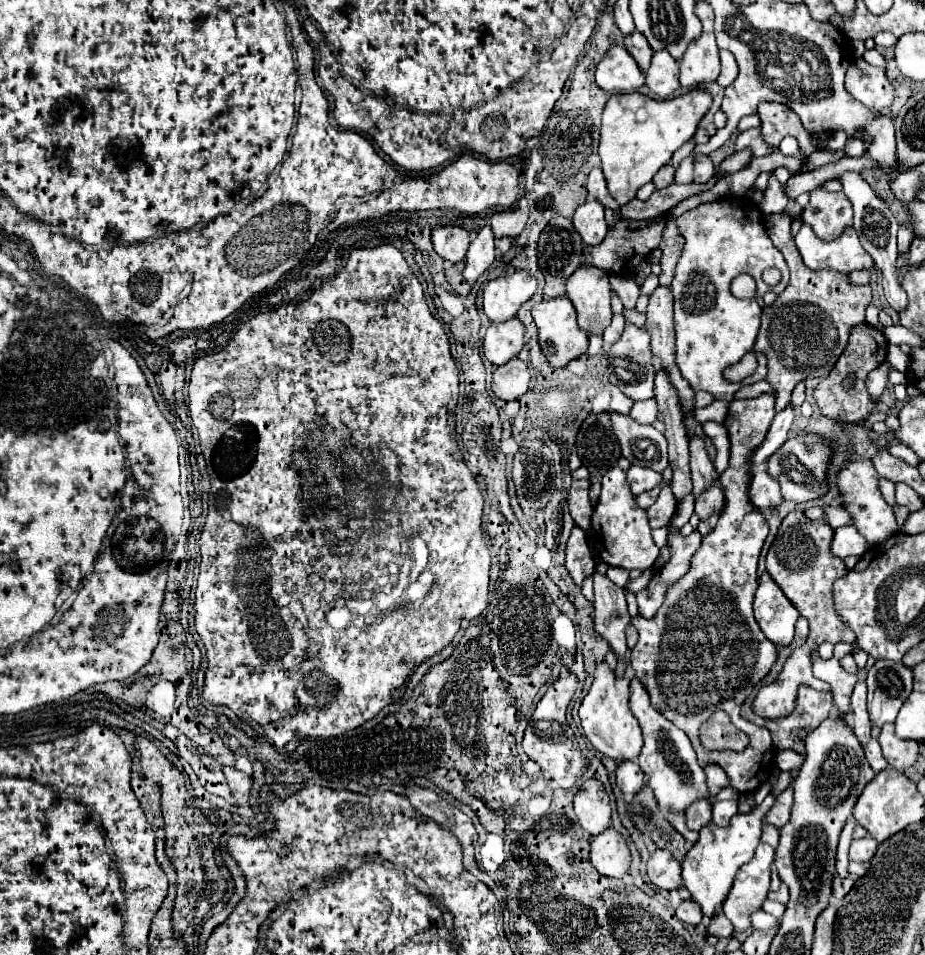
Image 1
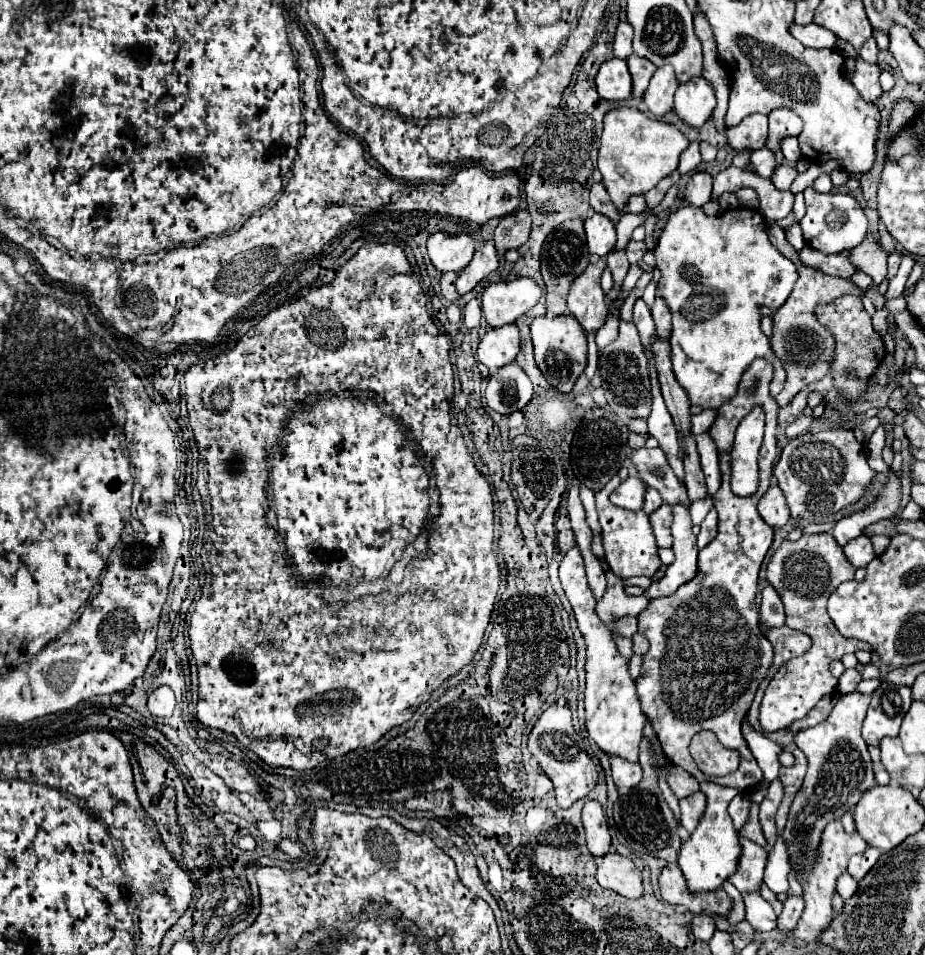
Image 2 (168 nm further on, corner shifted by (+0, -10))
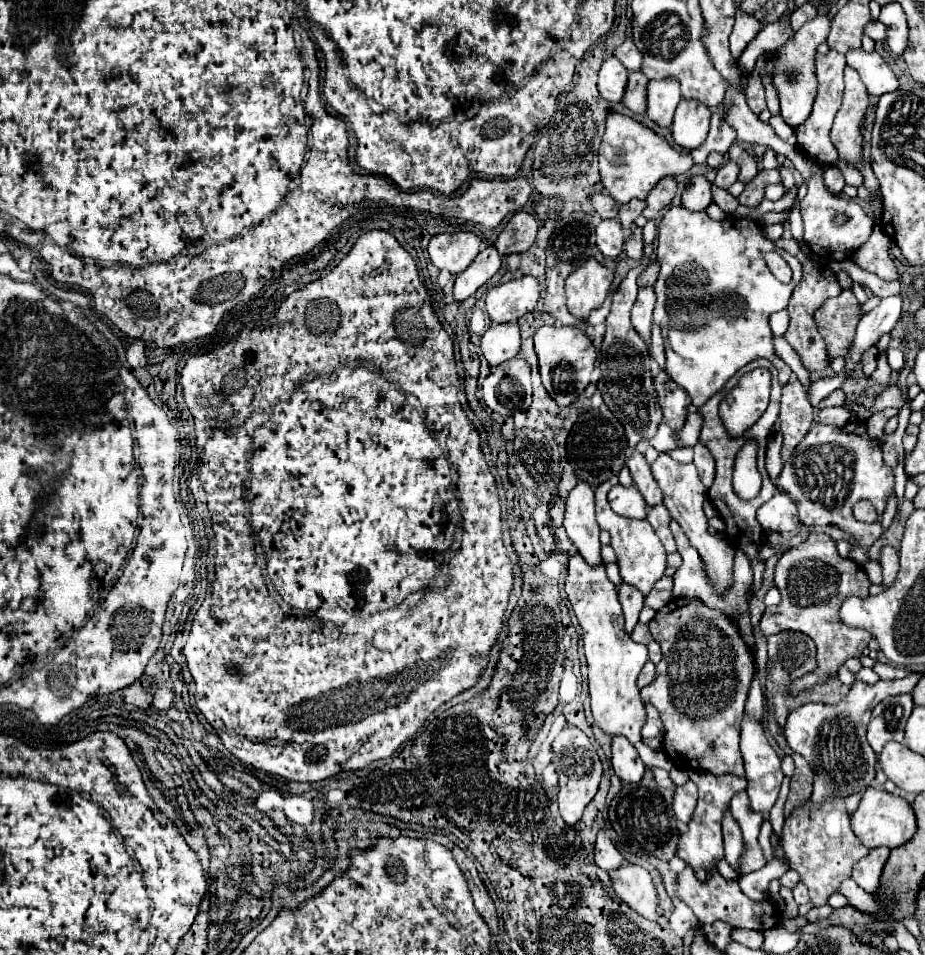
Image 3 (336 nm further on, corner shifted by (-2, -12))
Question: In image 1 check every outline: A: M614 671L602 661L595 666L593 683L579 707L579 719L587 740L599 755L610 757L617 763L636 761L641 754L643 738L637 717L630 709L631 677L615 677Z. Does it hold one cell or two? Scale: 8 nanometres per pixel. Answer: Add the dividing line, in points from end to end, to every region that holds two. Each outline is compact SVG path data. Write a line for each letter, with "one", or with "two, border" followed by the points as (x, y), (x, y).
A: one

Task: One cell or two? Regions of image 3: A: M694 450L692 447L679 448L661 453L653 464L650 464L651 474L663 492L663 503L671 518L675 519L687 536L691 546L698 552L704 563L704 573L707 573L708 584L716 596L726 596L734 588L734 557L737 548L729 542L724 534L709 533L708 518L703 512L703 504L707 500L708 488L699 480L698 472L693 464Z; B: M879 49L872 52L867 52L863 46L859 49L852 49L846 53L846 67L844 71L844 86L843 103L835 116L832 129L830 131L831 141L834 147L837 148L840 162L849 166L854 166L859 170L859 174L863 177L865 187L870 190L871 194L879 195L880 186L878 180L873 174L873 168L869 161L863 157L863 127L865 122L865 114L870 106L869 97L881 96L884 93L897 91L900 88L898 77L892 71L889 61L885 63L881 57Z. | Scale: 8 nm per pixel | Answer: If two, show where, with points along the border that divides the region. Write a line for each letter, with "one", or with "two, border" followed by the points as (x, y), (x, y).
A: two, border (667, 454), (679, 462), (692, 462)
B: two, border (846, 66), (850, 66), (858, 74), (869, 95)

